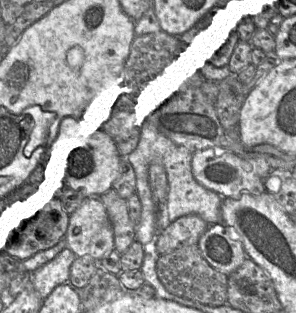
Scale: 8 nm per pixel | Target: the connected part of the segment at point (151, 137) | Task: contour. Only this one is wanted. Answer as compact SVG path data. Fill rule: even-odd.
M137 115L134 128L139 134L138 144L133 151L123 156L131 164L135 173L135 193L141 203L141 217L135 224L135 240L143 247L157 237L157 216L156 204L152 198L152 192L148 180L148 167L152 162L159 162L165 168L168 180L167 212L170 223L177 218L196 214L203 218L209 225L222 222L221 205L223 198L204 186L202 186L193 176L191 169L192 153L187 148L179 146L164 136L144 118Z

